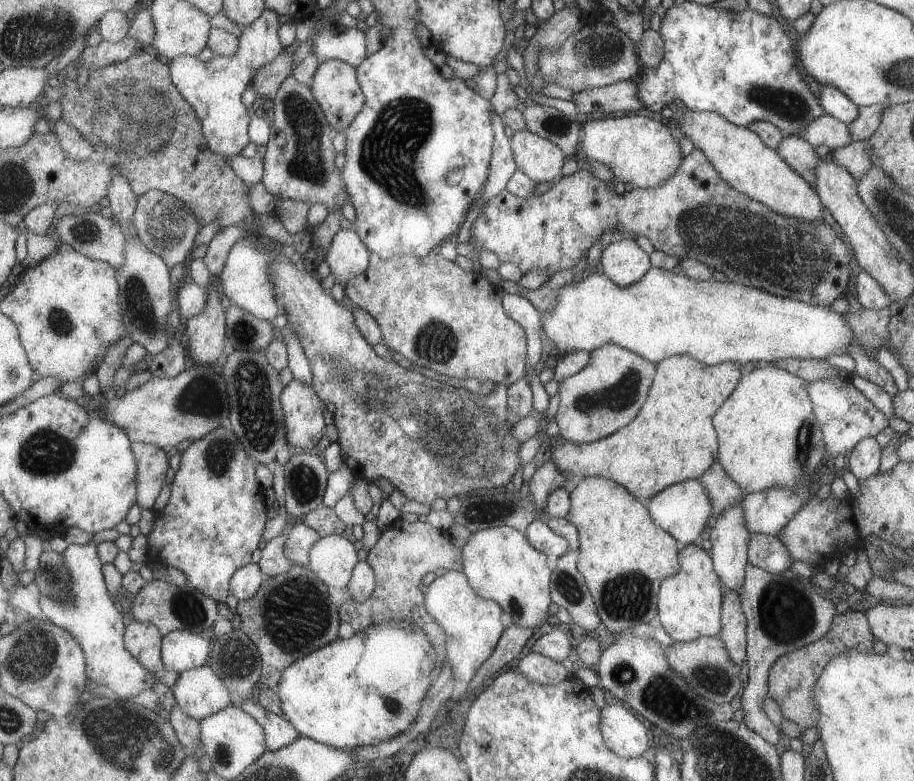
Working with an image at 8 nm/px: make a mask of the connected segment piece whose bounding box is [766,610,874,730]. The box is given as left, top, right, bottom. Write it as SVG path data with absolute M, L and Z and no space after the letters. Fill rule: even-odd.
M846 610L844 614L833 615L828 630L821 638L775 659L768 670L766 695L777 704L781 717L794 722L801 730L816 726L819 714L815 712L815 706L811 702L811 690L815 690L815 682L823 674L827 662L851 648L863 654L873 654L873 640L874 636L863 613Z

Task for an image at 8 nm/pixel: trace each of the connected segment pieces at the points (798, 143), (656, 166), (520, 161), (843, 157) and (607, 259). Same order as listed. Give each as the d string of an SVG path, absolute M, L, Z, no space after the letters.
M786 135L774 150L794 171L802 175L808 183L815 184L813 168L817 164L818 156L813 146L796 135Z
M625 113L625 116L609 116L602 120L587 120L580 118L581 148L588 160L604 164L620 182L629 182L634 187L642 189L661 186L675 174L681 162L681 154L677 148L677 140L669 130L645 116Z
M527 129L511 132L510 148L513 152L515 168L524 172L534 183L553 182L553 178L561 176L561 166L568 159L555 143L541 138L538 134L530 133Z
M865 140L847 142L845 146L830 150L832 161L837 166L842 166L854 177L854 181L861 180L869 170L871 161L867 154L869 146Z
M613 238L602 251L598 271L617 286L629 286L649 272L649 256L635 244L634 238Z

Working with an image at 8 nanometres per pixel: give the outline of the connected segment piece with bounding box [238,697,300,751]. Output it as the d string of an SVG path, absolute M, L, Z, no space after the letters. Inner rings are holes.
M252 697L241 700L238 707L239 710L243 710L257 720L259 726L262 726L265 732L266 751L274 751L287 746L300 737L299 732L290 722L287 722L287 719L265 710L259 703L255 704Z

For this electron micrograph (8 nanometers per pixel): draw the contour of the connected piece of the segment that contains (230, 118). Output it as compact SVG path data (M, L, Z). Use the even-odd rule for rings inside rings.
M264 9L261 16L250 25L242 27L235 56L213 55L209 60L201 62L197 57L179 55L168 62L171 80L202 123L207 148L221 157L239 155L241 149L249 142L247 140L249 116L239 96L249 84L251 76L254 76L253 72L271 64L283 49L277 36L278 17L279 14L275 14L275 10Z

